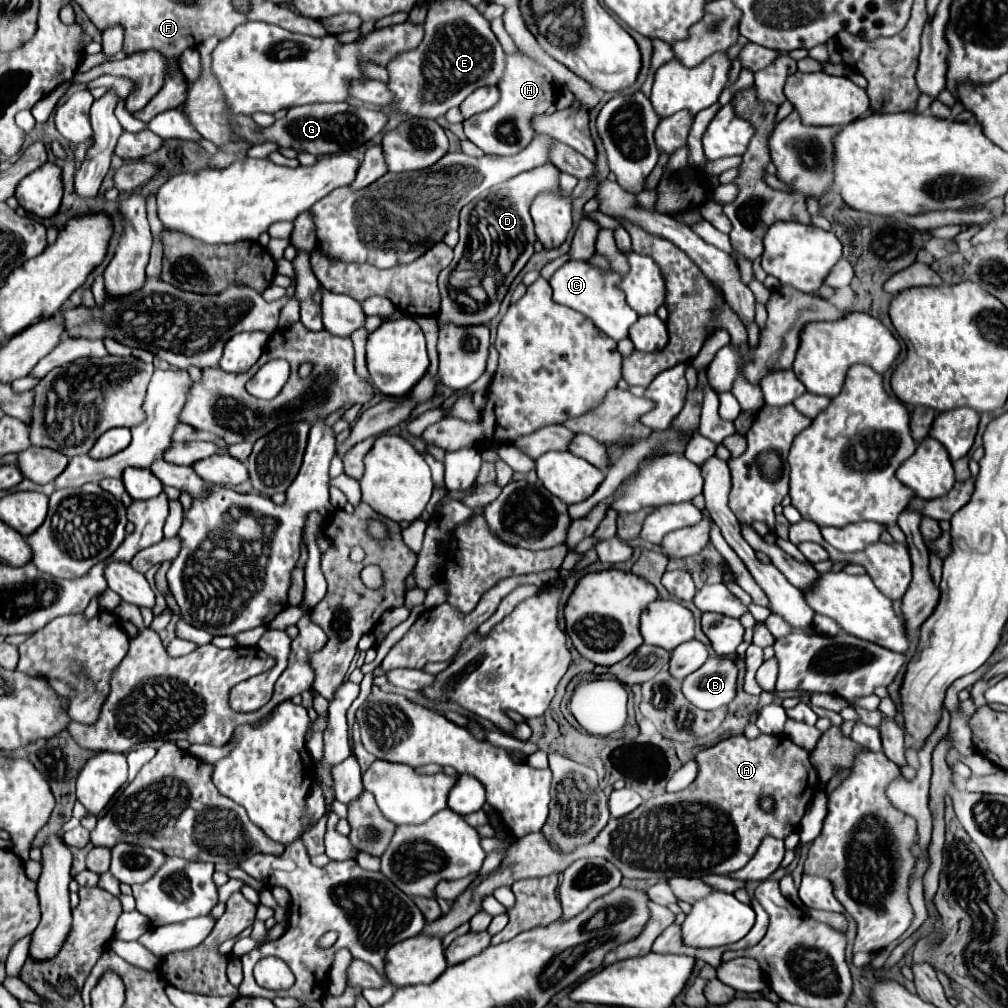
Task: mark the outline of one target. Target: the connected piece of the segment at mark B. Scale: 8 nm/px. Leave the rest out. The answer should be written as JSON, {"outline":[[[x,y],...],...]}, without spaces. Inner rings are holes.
{"outline":[[[711,658],[683,680],[683,694],[701,710],[725,708],[737,696],[737,674],[733,660]]]}

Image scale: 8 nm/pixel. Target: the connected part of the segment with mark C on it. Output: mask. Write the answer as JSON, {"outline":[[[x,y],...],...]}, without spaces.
{"outline":[[[567,262],[563,264],[553,278],[549,280],[553,288],[553,300],[559,304],[565,304],[573,310],[579,310],[585,314],[593,324],[603,330],[609,338],[613,340],[623,340],[629,338],[629,328],[637,322],[637,312],[629,308],[629,304],[623,300],[623,292],[615,288],[615,276],[599,276],[595,268],[591,268],[589,262]]]}

